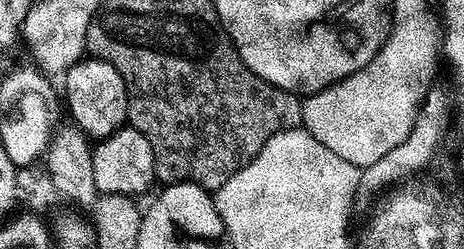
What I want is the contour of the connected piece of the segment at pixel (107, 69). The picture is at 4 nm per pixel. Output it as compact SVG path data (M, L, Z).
M82 58L72 64L63 74L65 80L65 92L63 88L63 104L67 109L67 116L70 116L72 123L89 138L104 138L120 128L126 127L129 118L129 99L127 98L127 86L123 78L119 78L119 70L107 62L96 58Z

